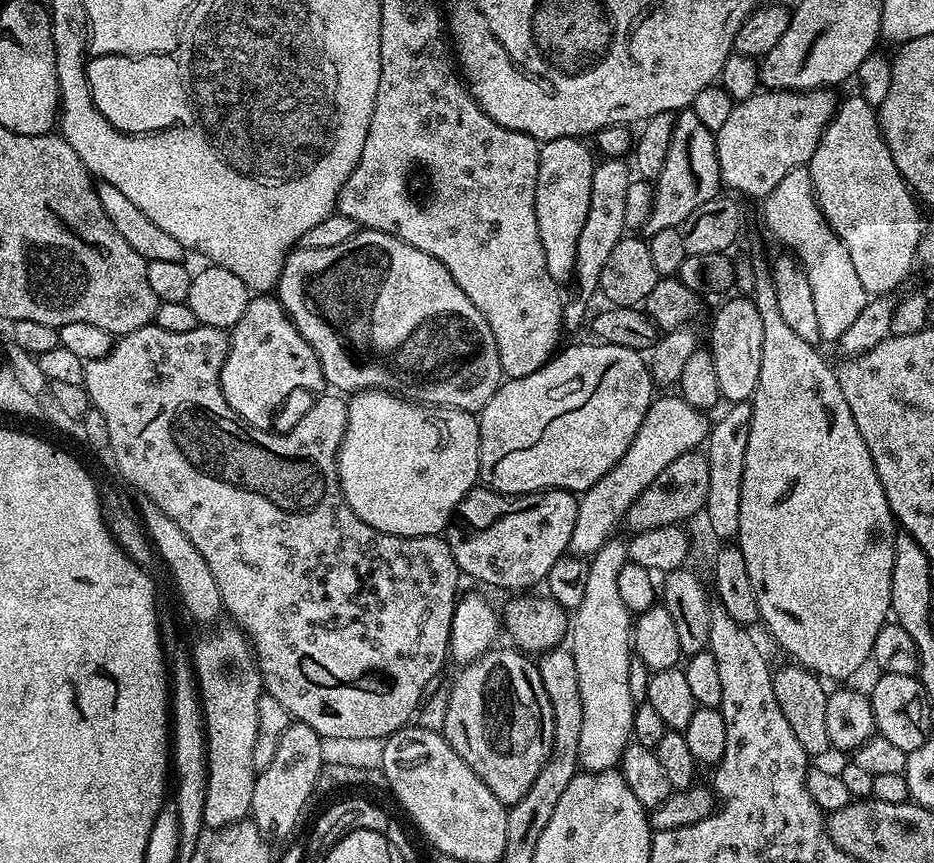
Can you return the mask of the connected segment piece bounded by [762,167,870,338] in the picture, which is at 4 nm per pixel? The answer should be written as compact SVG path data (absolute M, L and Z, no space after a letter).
M807 167L795 168L770 190L768 196L763 197L764 204L764 224L768 227L768 232L780 244L785 244L785 249L790 250L791 255L799 260L800 265L804 267L806 282L810 282L810 294L814 296L814 315L818 318L818 330L821 337L839 338L850 330L854 318L862 314L862 310L868 304L870 293L862 286L857 272L854 270L854 262L850 262L850 254L846 246L834 234L832 227L826 222L820 208L816 205L816 196L812 192L812 179L808 173Z

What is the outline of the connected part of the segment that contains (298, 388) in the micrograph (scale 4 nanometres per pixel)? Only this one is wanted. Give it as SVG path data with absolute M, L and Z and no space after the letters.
M272 294L253 295L242 318L231 328L220 385L230 410L255 428L268 428L272 411L291 392L320 394L326 388L318 354L314 354L310 342L302 338L279 299Z

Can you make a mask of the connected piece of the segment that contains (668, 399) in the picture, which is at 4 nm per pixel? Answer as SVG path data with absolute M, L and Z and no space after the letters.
M664 394L664 397L653 399L648 407L646 418L642 418L642 426L638 426L638 434L634 434L634 442L622 454L622 458L605 476L600 478L590 490L579 493L578 518L574 526L574 534L570 534L568 552L579 558L590 558L607 540L613 539L615 530L628 515L628 508L674 462L674 458L682 458L682 454L697 451L707 441L710 431L710 420L705 413L686 403L679 394Z

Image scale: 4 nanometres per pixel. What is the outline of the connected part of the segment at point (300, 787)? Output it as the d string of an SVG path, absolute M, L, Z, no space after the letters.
M299 722L289 723L282 742L274 754L274 762L258 773L252 799L251 819L268 838L288 836L296 828L308 799L316 792L316 779L326 763L325 741L313 728Z

